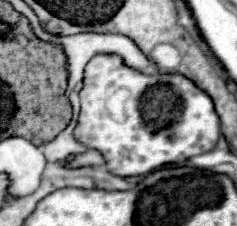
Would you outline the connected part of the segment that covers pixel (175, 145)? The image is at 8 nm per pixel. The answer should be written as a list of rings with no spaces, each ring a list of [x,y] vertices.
[[[102,54],[88,62],[88,74],[84,74],[84,88],[80,90],[82,112],[74,130],[76,138],[88,148],[96,148],[106,158],[106,168],[116,176],[142,176],[158,170],[166,164],[182,164],[186,160],[154,160],[154,158],[192,158],[196,154],[210,152],[220,138],[220,120],[214,112],[214,104],[206,92],[194,86],[188,78],[174,74],[144,74],[132,70],[116,56]]]

